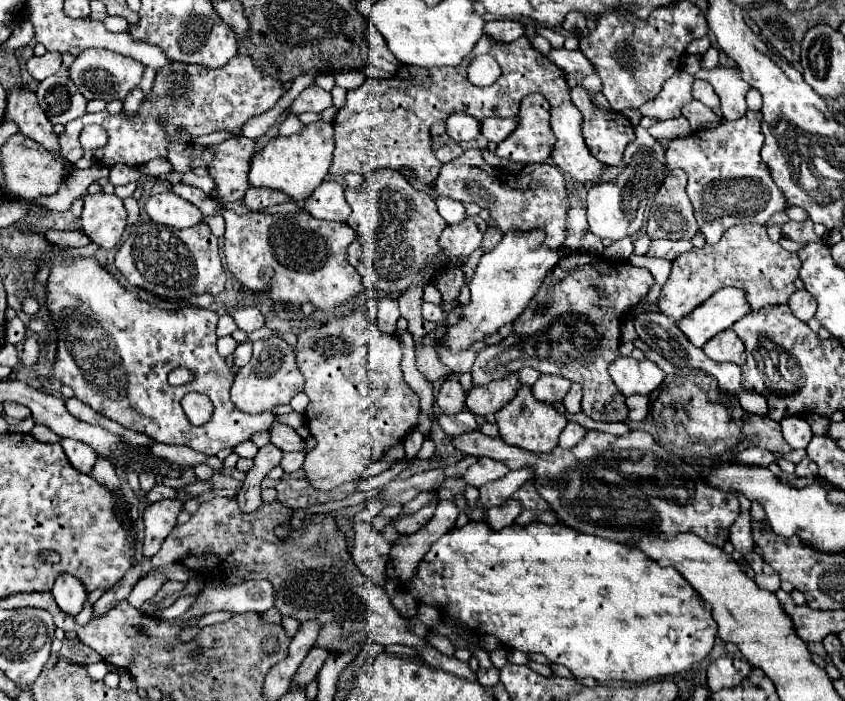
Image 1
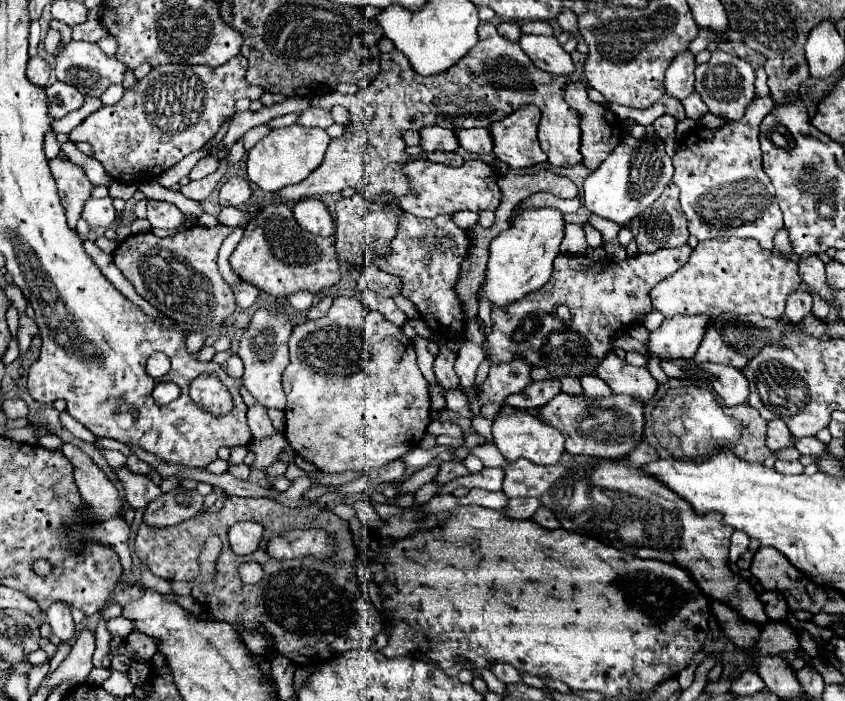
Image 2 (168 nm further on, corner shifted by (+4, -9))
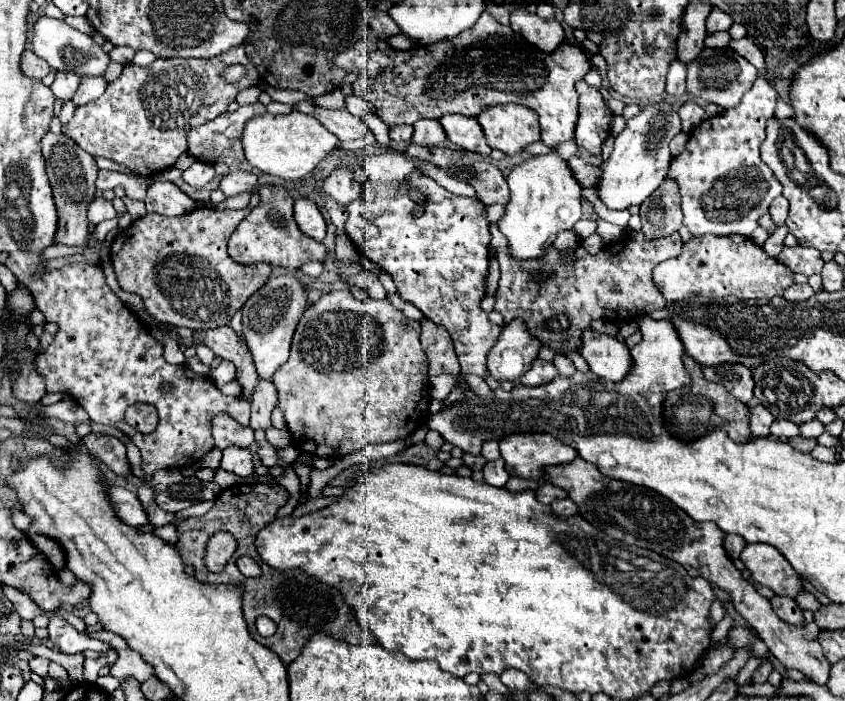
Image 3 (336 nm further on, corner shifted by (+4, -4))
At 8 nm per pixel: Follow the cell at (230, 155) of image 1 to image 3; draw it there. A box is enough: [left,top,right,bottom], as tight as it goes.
[219,171,257,197]

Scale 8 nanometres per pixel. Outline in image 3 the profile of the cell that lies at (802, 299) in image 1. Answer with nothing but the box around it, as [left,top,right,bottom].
[783,283,815,301]

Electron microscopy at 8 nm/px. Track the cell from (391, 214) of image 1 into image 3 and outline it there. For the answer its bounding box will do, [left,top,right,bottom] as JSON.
[323,169,361,205]

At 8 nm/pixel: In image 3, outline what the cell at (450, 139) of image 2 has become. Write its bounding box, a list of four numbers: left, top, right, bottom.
[413,119,447,147]

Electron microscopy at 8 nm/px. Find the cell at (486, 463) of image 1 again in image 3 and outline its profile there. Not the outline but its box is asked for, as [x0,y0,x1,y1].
[483,459,509,487]

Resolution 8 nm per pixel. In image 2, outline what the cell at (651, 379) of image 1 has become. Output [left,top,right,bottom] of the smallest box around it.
[595,352,657,402]

